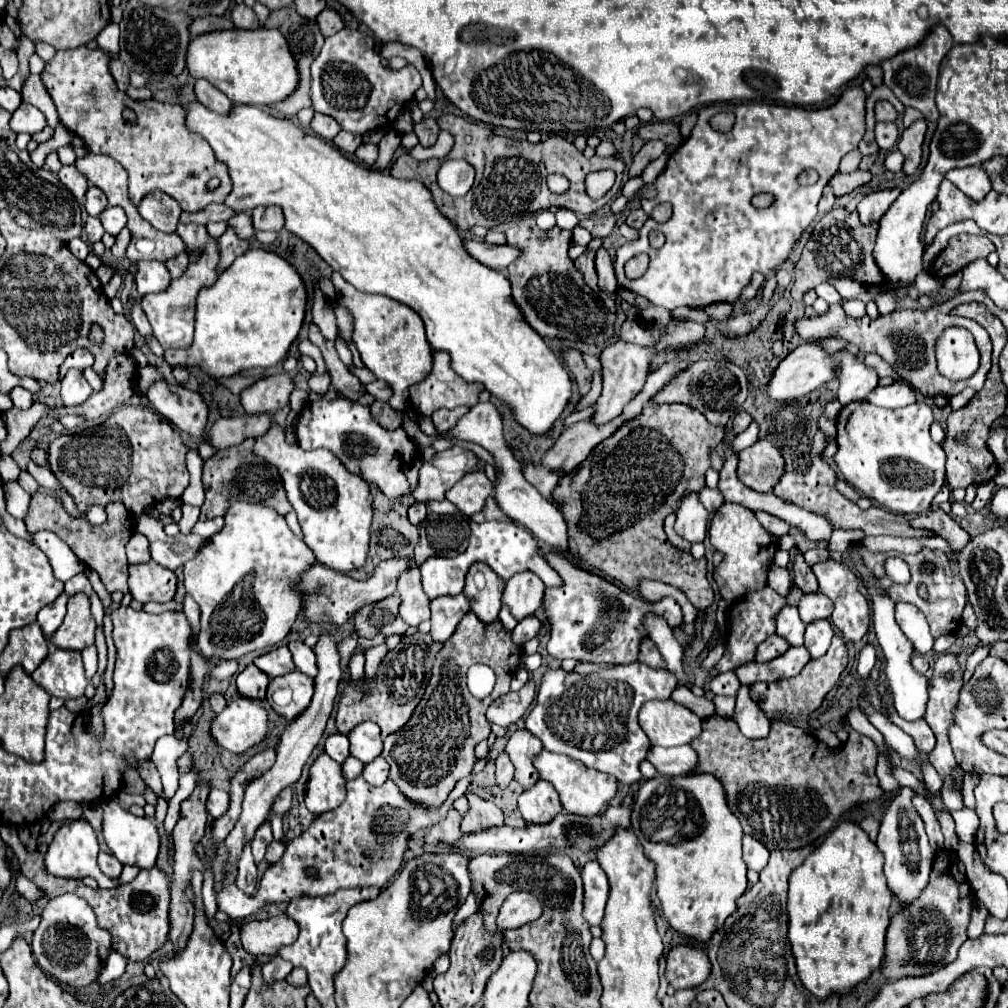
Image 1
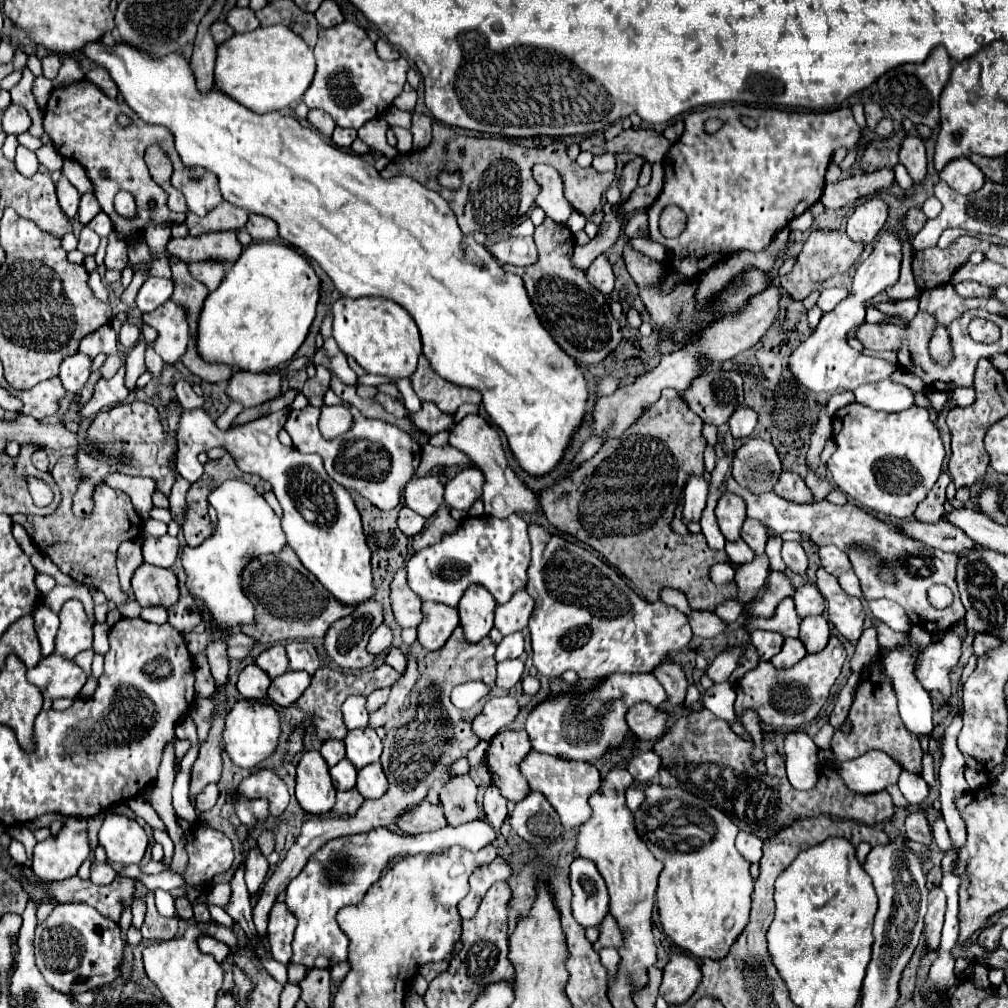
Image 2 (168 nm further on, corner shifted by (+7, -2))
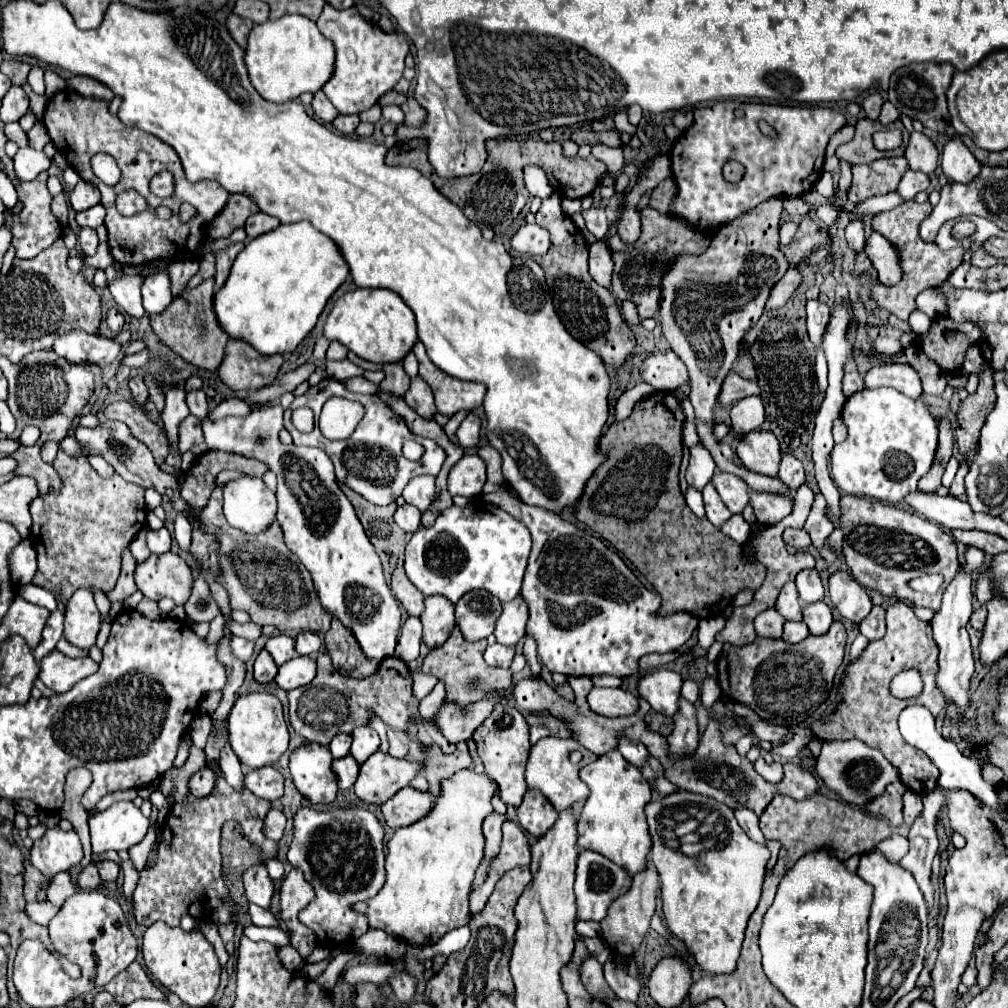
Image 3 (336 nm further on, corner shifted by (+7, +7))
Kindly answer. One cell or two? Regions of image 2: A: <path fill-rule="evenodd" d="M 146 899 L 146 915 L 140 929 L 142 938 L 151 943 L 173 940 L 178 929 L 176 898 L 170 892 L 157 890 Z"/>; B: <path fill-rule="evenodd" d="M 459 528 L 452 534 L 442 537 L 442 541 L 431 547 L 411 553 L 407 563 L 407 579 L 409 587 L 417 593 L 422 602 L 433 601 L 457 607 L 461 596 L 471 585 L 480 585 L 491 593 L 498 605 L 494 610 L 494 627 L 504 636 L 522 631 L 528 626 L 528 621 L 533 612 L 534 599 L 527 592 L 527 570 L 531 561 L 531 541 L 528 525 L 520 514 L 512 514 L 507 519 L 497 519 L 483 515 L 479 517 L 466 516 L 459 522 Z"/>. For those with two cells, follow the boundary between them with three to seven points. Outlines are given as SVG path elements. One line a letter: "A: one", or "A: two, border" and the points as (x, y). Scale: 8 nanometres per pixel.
A: two, border (154, 894), (153, 899), (156, 910), (164, 917), (175, 918)
B: two, border (525, 588), (518, 589), (508, 600), (498, 604)

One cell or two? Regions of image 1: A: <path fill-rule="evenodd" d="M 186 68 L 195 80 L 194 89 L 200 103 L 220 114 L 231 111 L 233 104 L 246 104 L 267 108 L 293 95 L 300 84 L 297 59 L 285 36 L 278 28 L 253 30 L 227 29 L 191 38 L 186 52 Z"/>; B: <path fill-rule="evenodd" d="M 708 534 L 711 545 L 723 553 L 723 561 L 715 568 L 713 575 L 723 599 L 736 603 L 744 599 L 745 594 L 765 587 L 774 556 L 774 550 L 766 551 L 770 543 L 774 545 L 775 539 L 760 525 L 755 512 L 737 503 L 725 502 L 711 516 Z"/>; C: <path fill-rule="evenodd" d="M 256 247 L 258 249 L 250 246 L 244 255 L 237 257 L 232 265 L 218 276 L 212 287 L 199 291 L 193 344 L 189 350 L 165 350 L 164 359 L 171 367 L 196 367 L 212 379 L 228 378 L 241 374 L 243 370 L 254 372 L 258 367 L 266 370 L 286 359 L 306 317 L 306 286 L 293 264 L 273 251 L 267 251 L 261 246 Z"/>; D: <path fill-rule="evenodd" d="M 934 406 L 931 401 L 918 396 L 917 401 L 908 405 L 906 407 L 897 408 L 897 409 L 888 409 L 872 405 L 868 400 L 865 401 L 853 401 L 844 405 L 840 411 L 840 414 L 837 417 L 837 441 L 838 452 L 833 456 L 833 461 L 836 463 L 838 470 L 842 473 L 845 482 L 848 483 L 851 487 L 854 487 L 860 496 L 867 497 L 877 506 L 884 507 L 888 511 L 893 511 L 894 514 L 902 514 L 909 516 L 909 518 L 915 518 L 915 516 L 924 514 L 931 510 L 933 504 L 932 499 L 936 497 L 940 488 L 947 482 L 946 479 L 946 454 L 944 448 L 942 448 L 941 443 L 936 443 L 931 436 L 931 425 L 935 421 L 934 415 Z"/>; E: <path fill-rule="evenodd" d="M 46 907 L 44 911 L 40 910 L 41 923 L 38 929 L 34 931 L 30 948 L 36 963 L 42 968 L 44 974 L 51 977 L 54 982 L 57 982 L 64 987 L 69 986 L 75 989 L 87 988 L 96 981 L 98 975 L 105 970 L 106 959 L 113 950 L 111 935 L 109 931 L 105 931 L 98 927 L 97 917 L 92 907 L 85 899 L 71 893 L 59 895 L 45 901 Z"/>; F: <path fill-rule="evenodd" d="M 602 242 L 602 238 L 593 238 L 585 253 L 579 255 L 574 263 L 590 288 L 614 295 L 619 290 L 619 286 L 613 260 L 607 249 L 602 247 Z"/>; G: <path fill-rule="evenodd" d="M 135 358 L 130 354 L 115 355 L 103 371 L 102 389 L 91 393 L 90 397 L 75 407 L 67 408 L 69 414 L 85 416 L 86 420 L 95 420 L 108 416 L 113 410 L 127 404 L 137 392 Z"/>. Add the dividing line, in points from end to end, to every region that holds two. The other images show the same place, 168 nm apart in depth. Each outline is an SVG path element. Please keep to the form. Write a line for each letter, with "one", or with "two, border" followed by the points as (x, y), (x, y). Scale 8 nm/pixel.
A: two, border (194, 79), (199, 77), (206, 78), (233, 103)
B: one
C: one
D: one
E: one
F: two, border (602, 247), (594, 257), (596, 283), (601, 289)
G: one

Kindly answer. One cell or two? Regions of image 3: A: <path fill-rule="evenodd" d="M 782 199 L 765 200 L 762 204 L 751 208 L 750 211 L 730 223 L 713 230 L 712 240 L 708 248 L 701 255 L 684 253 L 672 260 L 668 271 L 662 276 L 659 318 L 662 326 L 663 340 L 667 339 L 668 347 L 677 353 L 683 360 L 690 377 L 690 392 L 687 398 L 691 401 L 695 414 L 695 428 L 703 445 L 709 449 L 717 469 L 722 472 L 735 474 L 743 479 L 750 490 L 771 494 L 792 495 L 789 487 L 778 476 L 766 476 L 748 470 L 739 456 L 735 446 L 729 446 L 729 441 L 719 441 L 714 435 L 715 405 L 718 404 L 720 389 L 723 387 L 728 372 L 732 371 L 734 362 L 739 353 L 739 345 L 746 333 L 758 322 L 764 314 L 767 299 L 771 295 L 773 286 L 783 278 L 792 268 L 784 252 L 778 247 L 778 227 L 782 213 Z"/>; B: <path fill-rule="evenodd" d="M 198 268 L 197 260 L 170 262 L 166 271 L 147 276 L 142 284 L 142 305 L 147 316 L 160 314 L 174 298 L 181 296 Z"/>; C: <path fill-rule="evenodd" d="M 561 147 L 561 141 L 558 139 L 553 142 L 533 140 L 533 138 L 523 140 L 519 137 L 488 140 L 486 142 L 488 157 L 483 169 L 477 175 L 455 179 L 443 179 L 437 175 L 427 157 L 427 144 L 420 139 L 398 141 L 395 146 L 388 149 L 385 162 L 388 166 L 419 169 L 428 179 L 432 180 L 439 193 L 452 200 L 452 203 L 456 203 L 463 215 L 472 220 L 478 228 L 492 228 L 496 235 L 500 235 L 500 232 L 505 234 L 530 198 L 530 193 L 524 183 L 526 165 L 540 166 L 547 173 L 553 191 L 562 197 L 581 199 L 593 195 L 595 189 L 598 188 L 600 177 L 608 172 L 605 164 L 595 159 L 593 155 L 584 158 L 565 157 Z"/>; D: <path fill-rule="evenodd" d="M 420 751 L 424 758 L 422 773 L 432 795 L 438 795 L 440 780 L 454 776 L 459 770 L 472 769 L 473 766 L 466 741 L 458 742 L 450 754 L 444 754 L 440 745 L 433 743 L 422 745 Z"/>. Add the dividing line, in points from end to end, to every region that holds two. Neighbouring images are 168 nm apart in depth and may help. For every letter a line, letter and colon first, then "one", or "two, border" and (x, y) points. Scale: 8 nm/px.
A: one
B: two, border (166, 271), (170, 285), (173, 298)
C: one
D: one

